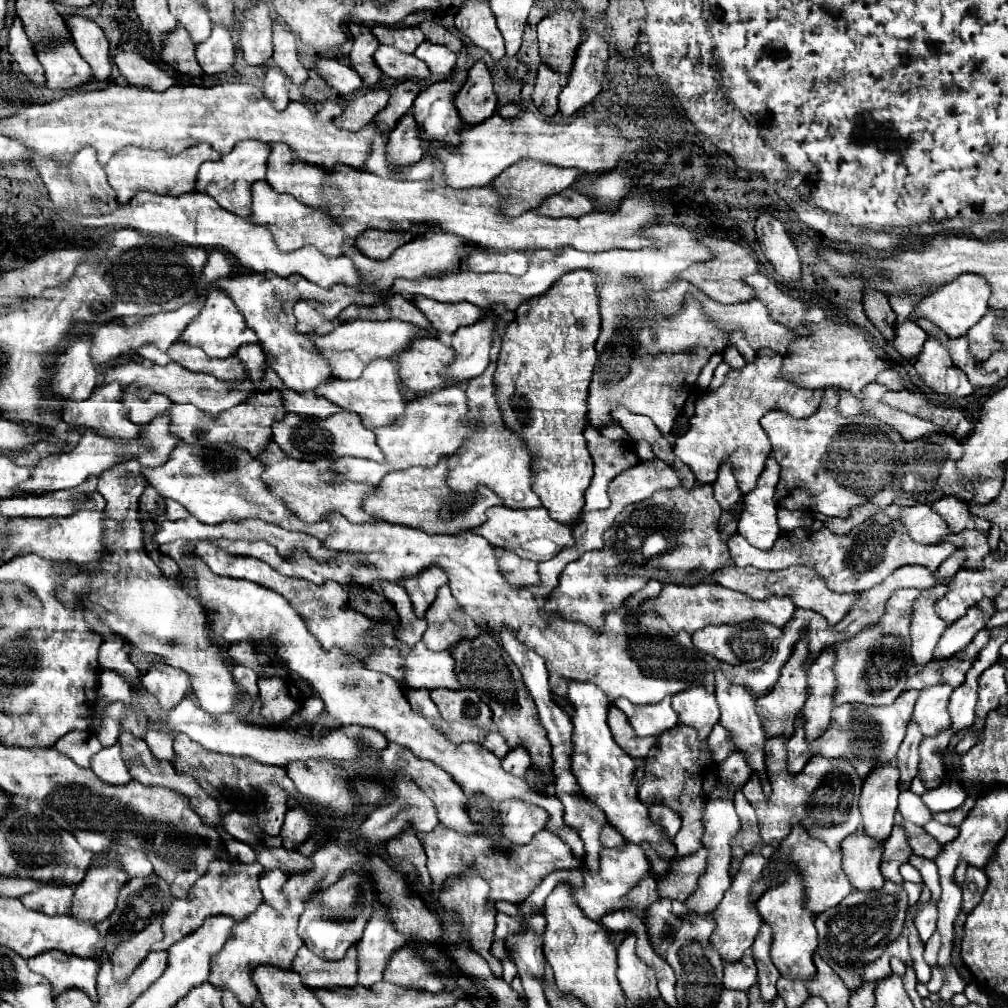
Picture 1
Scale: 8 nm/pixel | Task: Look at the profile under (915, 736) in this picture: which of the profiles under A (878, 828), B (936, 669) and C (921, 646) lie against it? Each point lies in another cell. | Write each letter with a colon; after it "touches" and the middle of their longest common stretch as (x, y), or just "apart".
A: touches (898, 770)
B: apart
C: apart

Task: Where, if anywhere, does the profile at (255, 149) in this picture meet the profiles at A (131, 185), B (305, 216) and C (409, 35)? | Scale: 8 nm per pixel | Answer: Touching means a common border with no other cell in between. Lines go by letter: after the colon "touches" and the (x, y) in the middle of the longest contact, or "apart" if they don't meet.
A: touches (199, 169)
B: touches (253, 185)
C: apart

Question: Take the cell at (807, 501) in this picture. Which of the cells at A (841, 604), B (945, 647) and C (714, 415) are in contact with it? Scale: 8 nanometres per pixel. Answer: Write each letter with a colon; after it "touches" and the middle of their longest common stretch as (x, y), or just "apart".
A: apart
B: apart
C: touches (786, 413)

